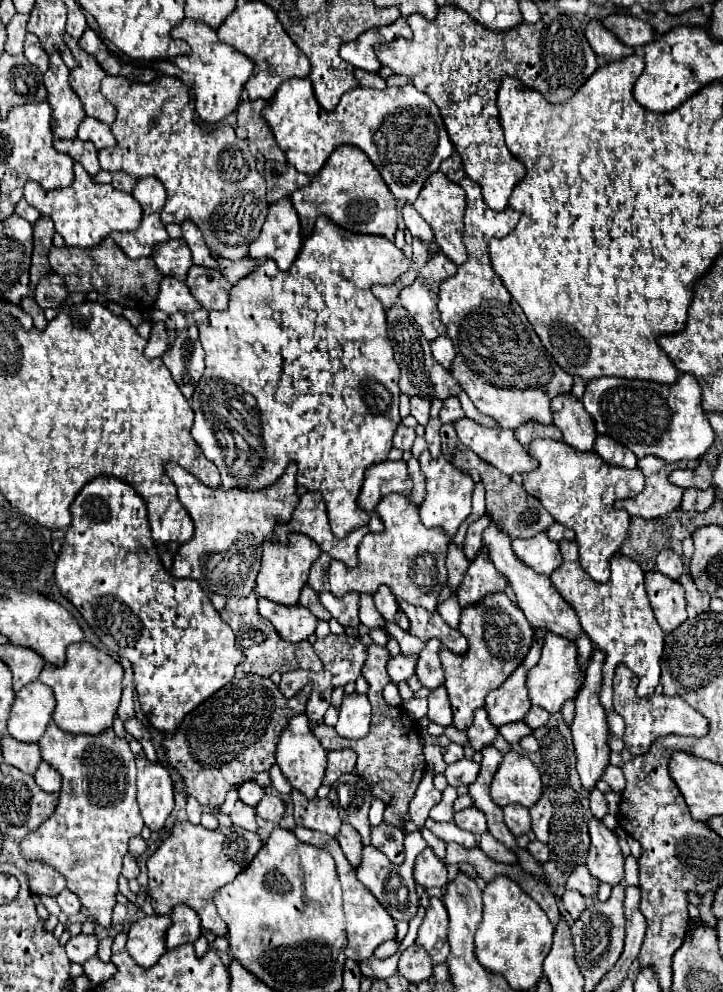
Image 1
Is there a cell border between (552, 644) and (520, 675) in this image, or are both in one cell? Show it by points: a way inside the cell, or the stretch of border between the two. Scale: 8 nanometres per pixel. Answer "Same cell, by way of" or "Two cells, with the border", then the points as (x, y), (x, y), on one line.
Two cells, with the border (532, 705), (527, 688), (527, 676), (540, 660), (542, 639), (548, 631)

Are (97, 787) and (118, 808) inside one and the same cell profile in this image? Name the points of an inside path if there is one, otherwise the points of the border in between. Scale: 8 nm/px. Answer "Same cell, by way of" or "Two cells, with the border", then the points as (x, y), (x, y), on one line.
Same cell, by way of (110, 796)

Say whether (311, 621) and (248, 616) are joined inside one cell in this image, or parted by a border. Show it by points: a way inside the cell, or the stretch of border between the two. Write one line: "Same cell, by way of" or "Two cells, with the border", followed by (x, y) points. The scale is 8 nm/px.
Two cells, with the border (259, 596), (259, 614), (271, 621), (278, 635), (284, 641), (299, 643), (303, 640), (308, 640)

